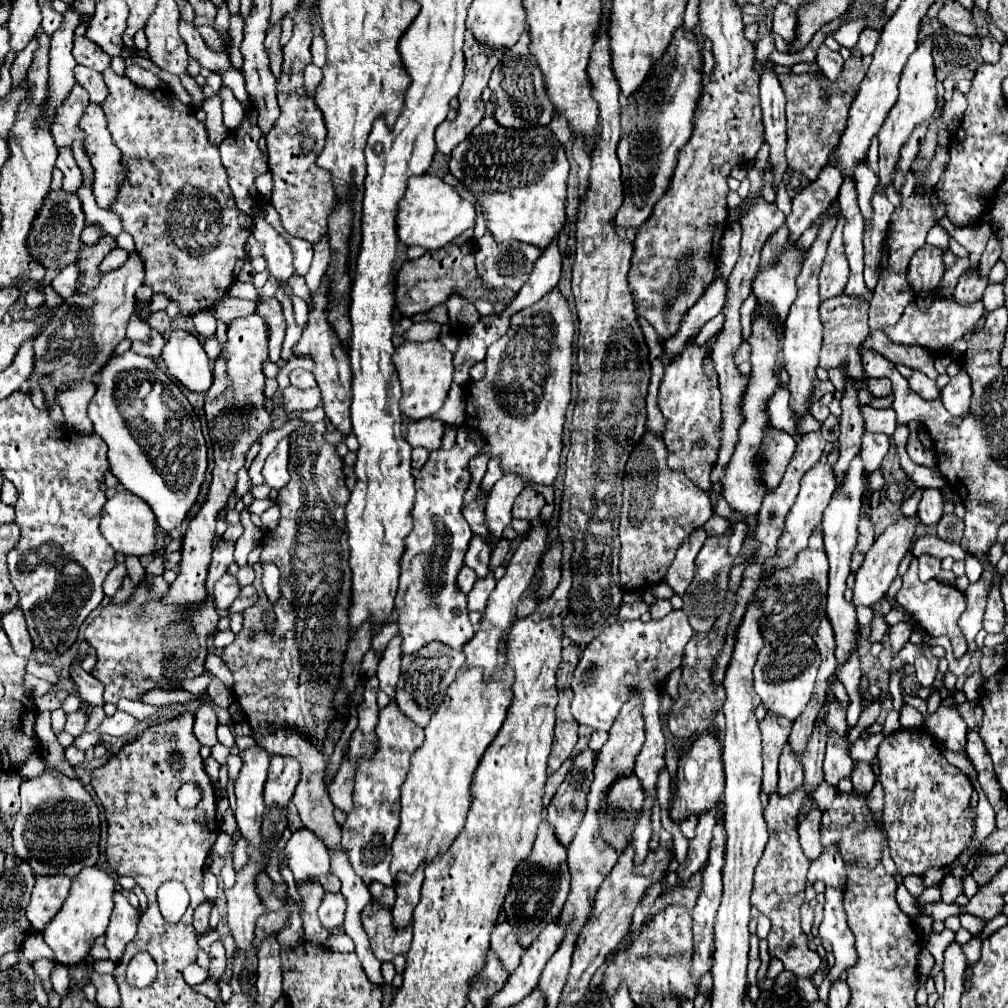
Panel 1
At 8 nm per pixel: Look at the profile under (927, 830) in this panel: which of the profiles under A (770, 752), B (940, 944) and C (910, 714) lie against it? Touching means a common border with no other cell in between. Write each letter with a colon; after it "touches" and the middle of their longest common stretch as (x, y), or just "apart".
A: apart
B: apart
C: touches (911, 728)

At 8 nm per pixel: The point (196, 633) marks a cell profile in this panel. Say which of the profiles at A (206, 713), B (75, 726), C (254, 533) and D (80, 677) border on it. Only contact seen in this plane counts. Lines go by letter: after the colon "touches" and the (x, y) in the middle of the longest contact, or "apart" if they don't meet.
A: apart
B: apart
C: touches (233, 551)
D: touches (102, 684)

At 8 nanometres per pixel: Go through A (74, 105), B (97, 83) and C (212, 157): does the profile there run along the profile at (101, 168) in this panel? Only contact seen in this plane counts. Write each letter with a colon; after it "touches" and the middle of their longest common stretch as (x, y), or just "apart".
A: touches (79, 122)
B: touches (95, 104)
C: touches (119, 151)

